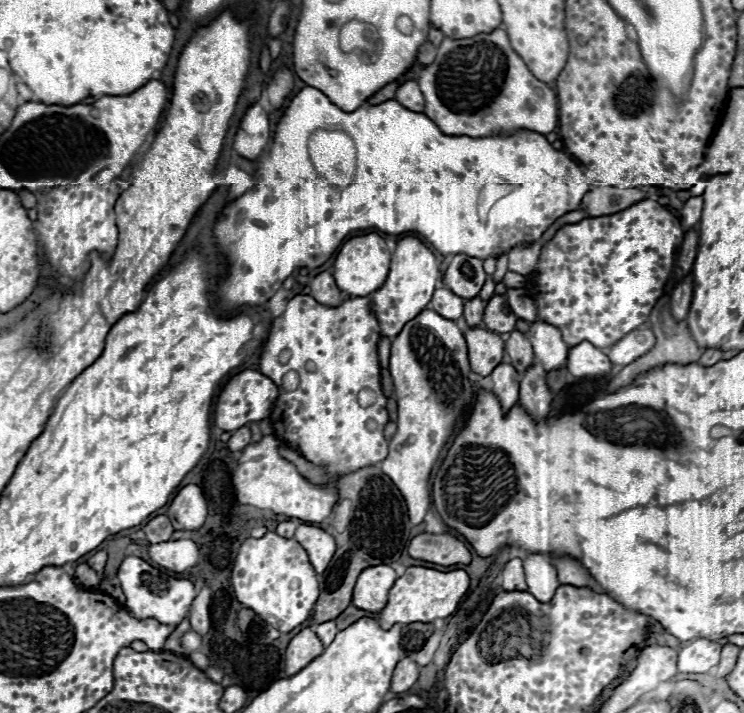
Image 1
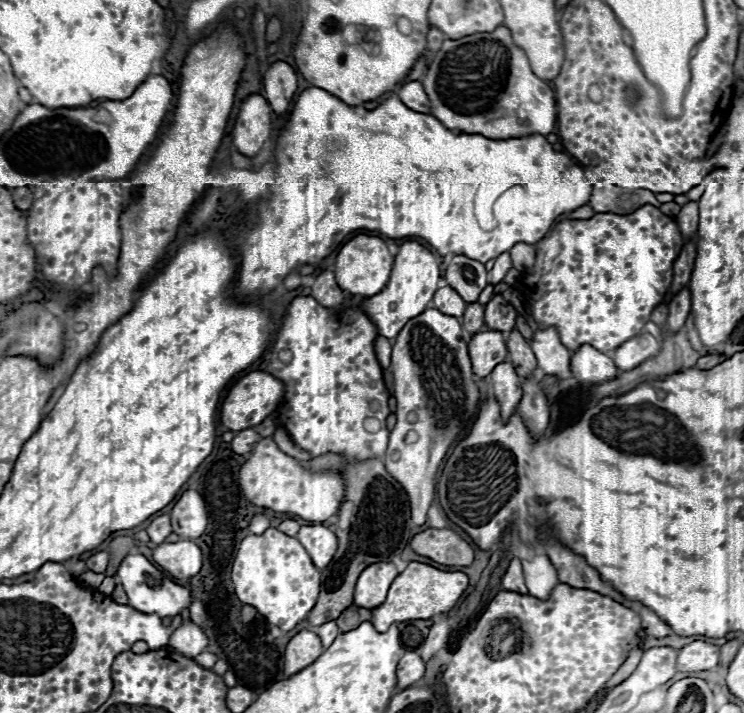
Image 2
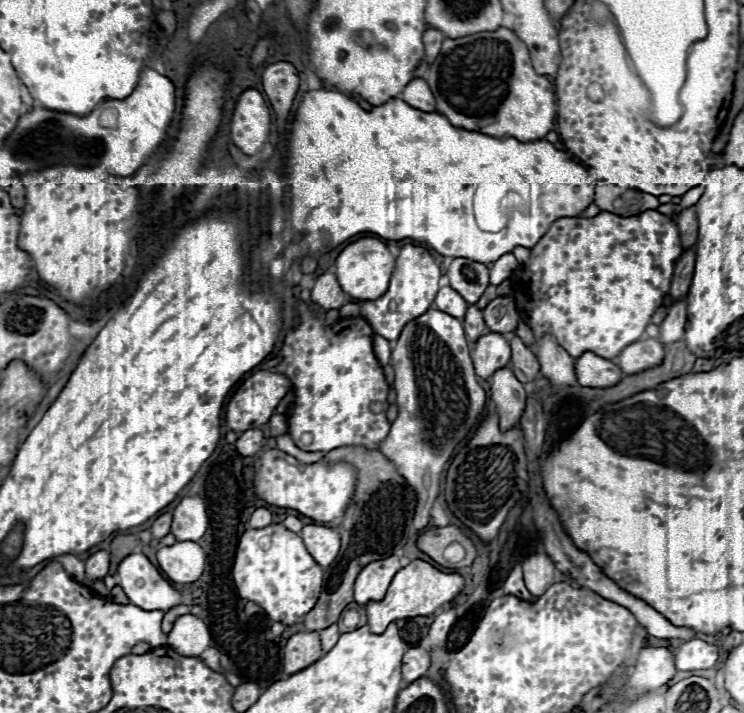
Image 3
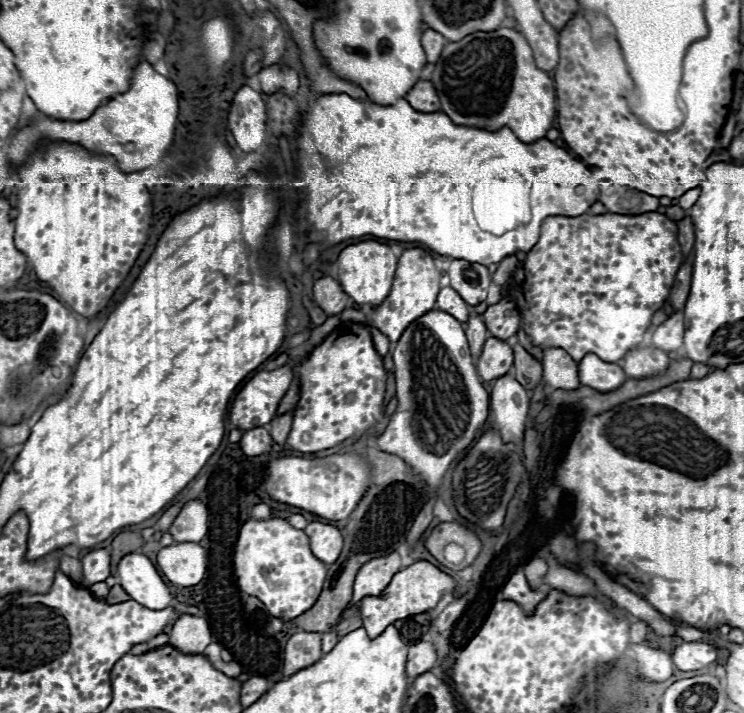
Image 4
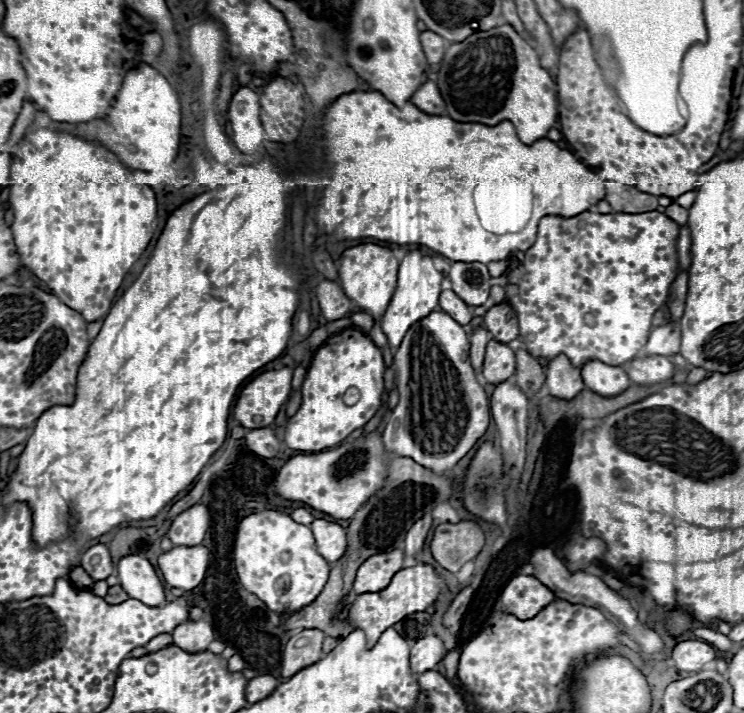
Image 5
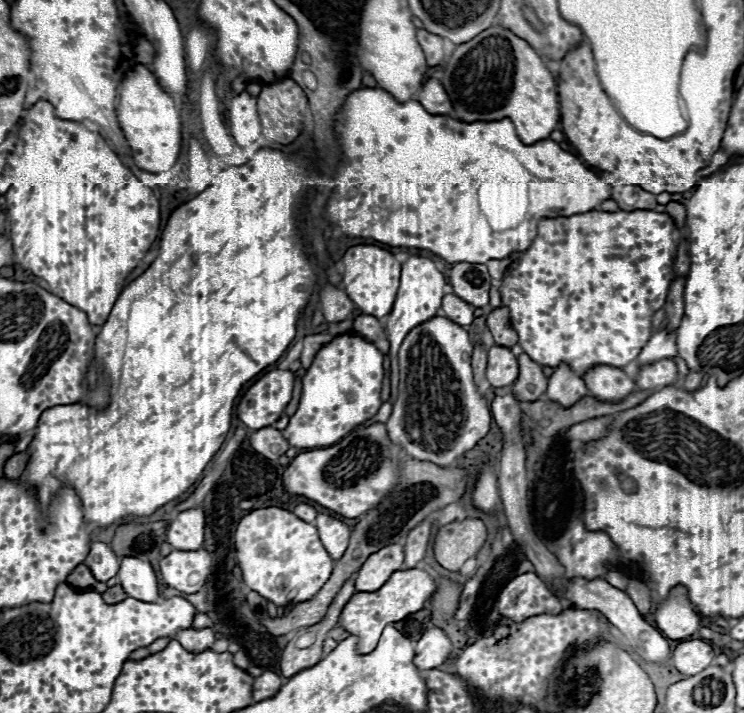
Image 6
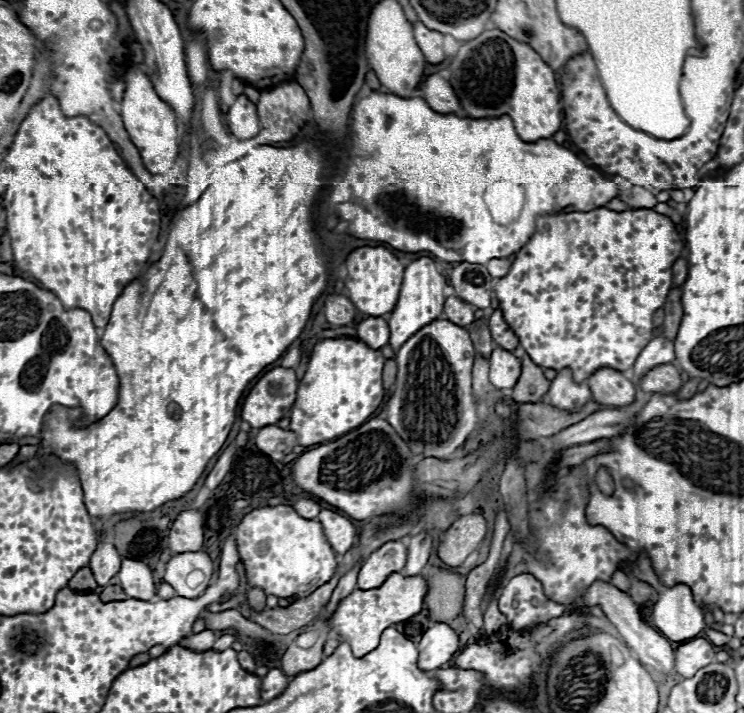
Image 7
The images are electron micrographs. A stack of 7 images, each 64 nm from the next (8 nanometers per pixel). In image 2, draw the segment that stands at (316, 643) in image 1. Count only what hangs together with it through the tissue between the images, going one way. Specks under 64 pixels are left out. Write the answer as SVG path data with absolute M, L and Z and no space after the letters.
M302 630L298 632L286 646L286 656L284 656L284 674L292 676L298 670L304 670L306 666L310 666L310 662L314 662L320 654L324 652L320 638L310 632L310 630Z

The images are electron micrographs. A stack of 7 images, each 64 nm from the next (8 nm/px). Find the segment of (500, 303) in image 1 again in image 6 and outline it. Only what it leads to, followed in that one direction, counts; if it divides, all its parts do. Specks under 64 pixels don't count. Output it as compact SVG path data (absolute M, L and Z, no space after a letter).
M500 306L500 308L494 308L488 318L486 318L486 326L490 328L492 336L494 336L494 342L498 346L512 346L518 342L518 334L514 330L514 326L510 324L510 318L508 318L508 308L506 306Z

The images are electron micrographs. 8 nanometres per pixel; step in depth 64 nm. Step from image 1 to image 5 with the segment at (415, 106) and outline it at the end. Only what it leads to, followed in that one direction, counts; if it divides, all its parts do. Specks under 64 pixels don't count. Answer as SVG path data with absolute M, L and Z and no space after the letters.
M432 80L424 82L424 84L414 92L412 98L410 98L410 102L412 102L416 108L428 112L428 114L444 114L444 112L446 112L446 104L442 102L442 96L440 96L440 92L438 92L438 86L436 86L436 82L432 82Z

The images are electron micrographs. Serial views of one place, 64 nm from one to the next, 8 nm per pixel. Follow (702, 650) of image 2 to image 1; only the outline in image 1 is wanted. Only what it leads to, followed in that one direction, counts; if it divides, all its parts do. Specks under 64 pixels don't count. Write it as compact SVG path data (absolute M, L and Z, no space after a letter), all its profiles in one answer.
M698 638L684 646L678 654L678 672L688 674L706 674L710 668L714 668L720 660L722 644Z

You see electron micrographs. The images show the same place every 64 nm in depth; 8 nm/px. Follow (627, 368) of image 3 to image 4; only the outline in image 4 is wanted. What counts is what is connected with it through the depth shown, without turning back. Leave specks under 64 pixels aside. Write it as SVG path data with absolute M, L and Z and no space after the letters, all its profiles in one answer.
M638 346L622 358L622 370L628 378L646 378L666 370L668 354L654 346Z

